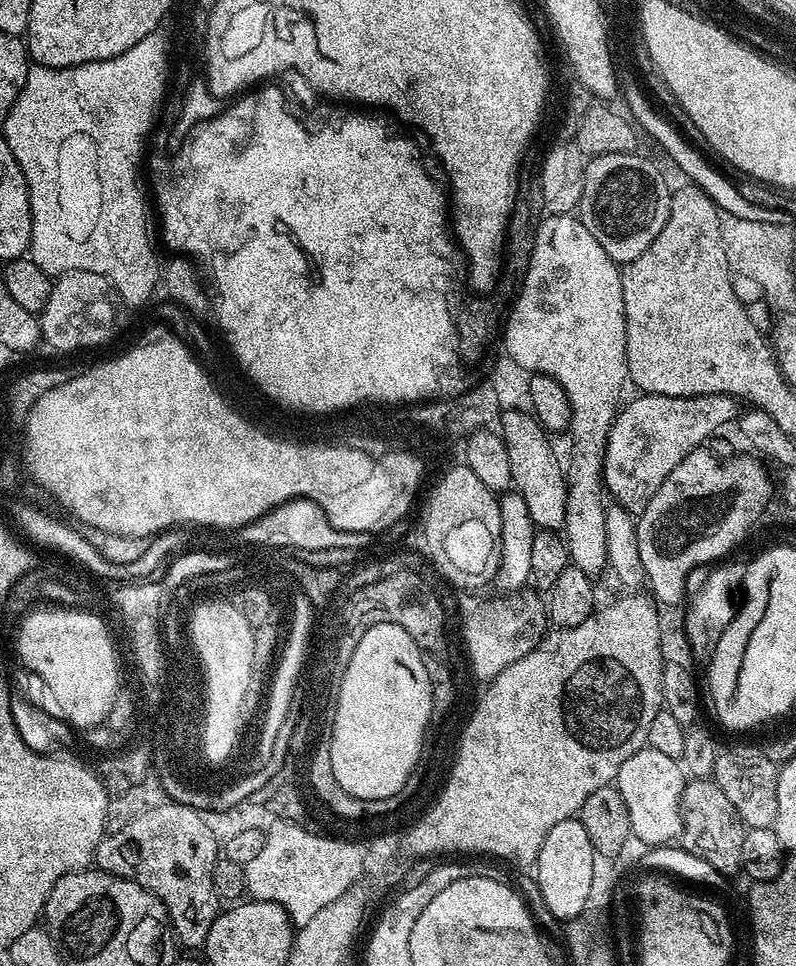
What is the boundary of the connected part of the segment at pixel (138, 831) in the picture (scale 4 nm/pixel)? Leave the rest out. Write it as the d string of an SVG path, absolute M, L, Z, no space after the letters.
M165 802L153 803L141 814L136 821L130 822L126 830L118 830L113 836L105 835L96 848L94 864L101 872L108 872L111 876L121 876L127 880L138 882L150 894L154 894L166 906L168 924L176 931L176 936L188 948L203 949L206 934L210 934L210 926L214 926L216 917L222 908L222 901L214 890L214 866L218 859L218 840L208 825L209 818L203 811L188 805Z

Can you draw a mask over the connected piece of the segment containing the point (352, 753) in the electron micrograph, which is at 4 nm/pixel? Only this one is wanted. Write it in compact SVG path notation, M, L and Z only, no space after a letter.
M393 624L371 626L354 649L354 656L341 682L330 746L334 776L342 789L354 798L374 800L398 795L421 763L421 752L430 732L432 714L432 687L424 658L425 653L420 651L414 638L410 638L402 626Z

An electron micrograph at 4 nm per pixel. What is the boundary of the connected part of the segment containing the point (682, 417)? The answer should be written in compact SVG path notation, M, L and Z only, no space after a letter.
M640 394L637 395L637 397L637 400L632 400L629 404L627 401L627 403L617 411L614 422L610 426L608 441L604 447L604 487L607 495L611 497L611 499L613 496L613 498L616 499L613 501L615 501L619 507L629 510L636 510L647 504L651 496L658 490L658 486L662 486L662 482L666 482L666 477L670 475L670 470L674 470L674 466L678 466L678 462L682 462L682 458L686 458L686 454L690 454L695 448L701 447L705 442L708 442L704 440L711 441L714 437L715 430L722 422L730 422L731 419L736 418L742 412L741 405L735 396L722 396L720 394L710 394L709 396L653 396L651 394Z

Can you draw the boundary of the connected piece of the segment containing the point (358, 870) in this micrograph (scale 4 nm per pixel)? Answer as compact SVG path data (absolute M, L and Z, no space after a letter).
M286 819L272 822L264 832L262 851L244 865L247 895L254 900L282 906L296 926L310 922L318 910L342 898L365 868L360 864L360 852L348 848L348 838L335 840L324 835L308 832Z

